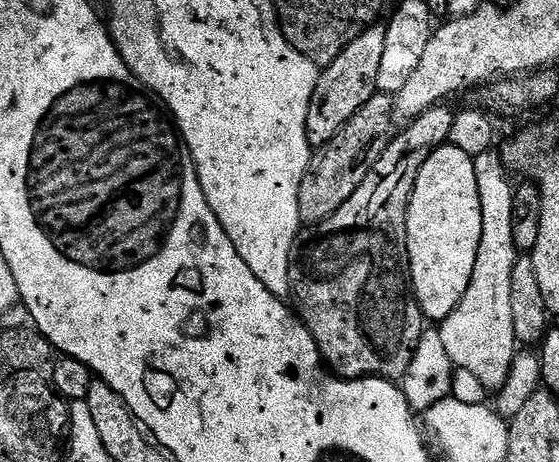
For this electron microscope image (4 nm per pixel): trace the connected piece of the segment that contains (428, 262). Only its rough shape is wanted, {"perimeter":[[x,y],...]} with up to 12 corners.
{"perimeter":[[434,150],[408,204],[429,322],[462,303],[482,243],[474,158]]}

